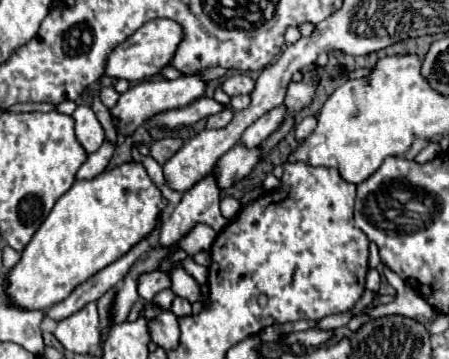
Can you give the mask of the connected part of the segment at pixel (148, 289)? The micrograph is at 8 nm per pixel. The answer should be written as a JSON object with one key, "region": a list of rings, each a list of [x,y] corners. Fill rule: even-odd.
{"region":[[[153,271],[153,273],[145,273],[139,277],[139,295],[145,299],[145,301],[151,301],[159,291],[163,289],[169,289],[171,285],[171,279],[169,279],[171,271]]]}

